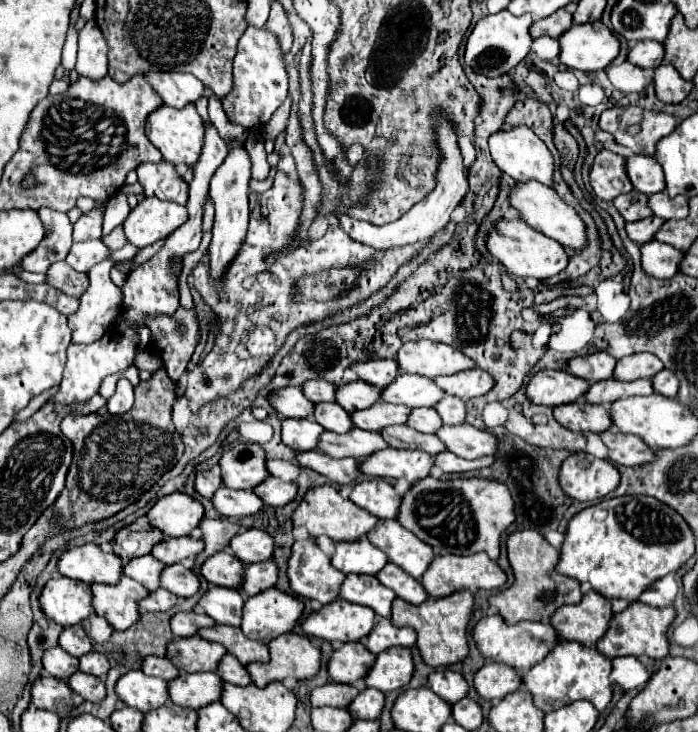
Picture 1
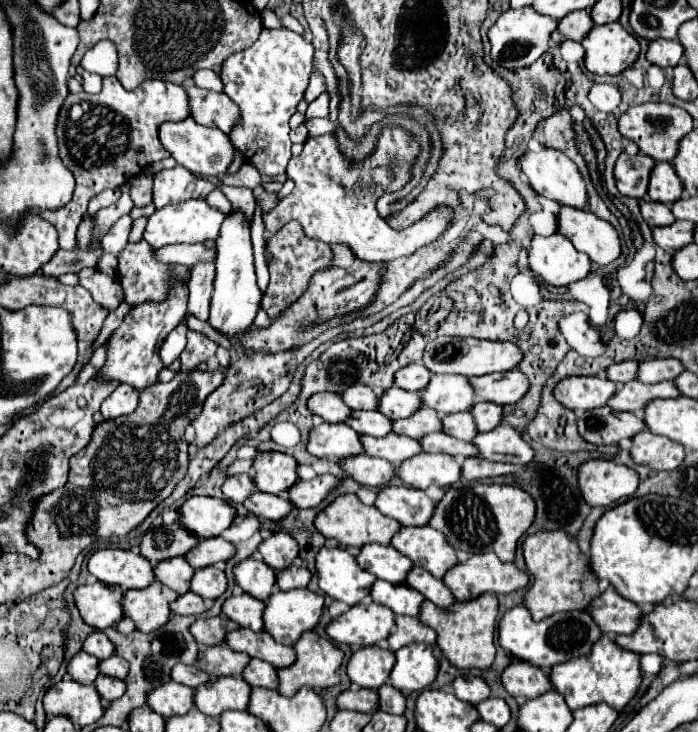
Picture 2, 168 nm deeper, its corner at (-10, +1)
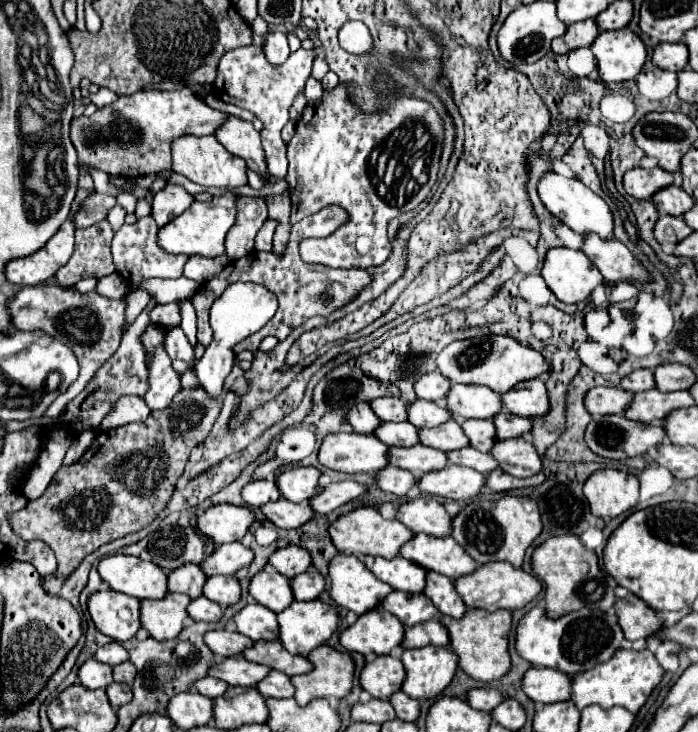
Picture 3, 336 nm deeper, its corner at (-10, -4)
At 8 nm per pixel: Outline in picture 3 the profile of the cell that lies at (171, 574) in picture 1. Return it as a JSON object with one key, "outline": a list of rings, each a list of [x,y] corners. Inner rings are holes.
{"outline":[[[212,576],[204,584],[204,596],[222,608],[232,606],[240,598],[240,584],[234,576]]]}

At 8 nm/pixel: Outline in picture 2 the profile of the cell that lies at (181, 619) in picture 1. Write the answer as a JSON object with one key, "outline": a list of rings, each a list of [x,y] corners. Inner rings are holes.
{"outline":[[[212,617],[212,619],[196,619],[190,627],[192,635],[196,637],[198,643],[202,643],[200,647],[212,647],[212,645],[220,645],[226,639],[226,633],[238,629],[236,623],[232,623],[230,619],[222,619],[222,617]]]}

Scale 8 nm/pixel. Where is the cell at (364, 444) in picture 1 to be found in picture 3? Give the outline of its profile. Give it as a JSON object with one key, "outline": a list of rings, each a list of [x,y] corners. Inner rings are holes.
{"outline":[[[414,444],[410,448],[402,448],[402,446],[390,446],[388,448],[388,460],[392,466],[404,468],[416,476],[424,474],[424,472],[432,472],[432,470],[440,470],[446,466],[446,454],[424,446],[424,444]]]}

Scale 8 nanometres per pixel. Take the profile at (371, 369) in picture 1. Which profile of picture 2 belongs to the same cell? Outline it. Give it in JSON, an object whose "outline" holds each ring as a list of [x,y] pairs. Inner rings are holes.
{"outline":[[[412,363],[412,365],[404,367],[404,369],[400,369],[396,373],[394,381],[402,389],[418,393],[418,391],[422,391],[428,385],[428,379],[432,379],[432,373],[422,363]]]}

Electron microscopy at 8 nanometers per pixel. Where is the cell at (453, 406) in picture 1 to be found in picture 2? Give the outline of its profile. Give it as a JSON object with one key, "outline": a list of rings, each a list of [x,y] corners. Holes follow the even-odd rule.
{"outline":[[[476,403],[470,411],[480,431],[492,431],[502,423],[502,407],[496,403]]]}

